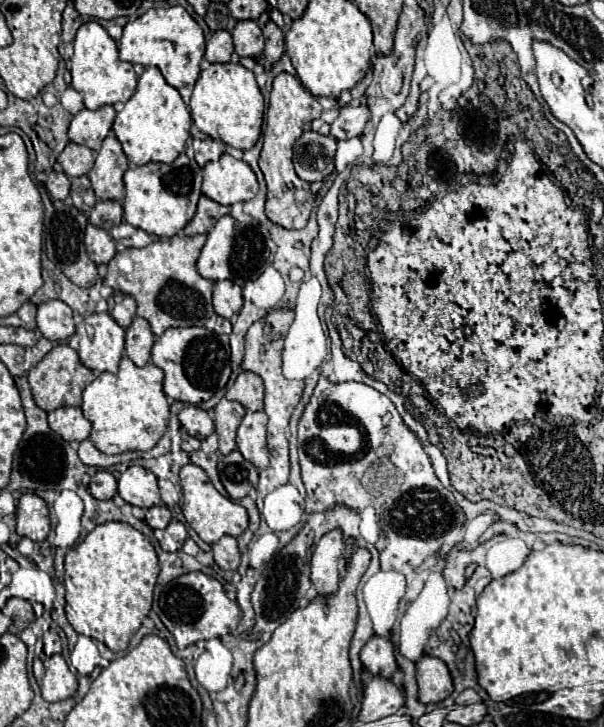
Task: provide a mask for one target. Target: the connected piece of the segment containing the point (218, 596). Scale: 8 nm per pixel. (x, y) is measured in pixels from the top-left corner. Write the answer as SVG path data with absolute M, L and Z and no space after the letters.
M204 572L182 574L166 584L160 594L160 620L174 636L180 650L198 640L222 638L226 634L232 634L240 622L240 616L240 606L226 596L222 584L216 578L206 576Z

